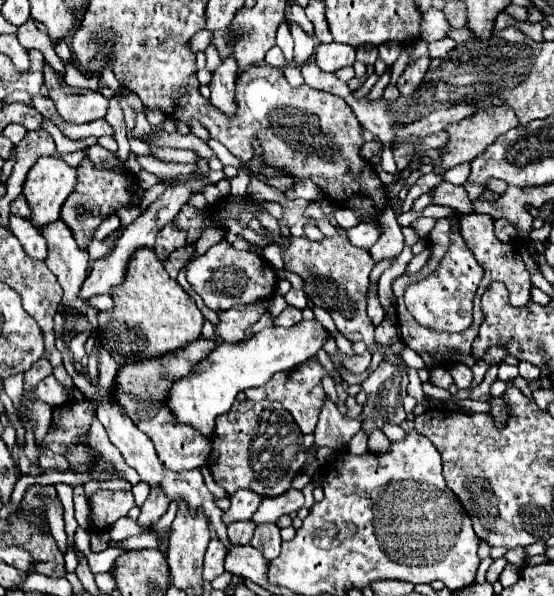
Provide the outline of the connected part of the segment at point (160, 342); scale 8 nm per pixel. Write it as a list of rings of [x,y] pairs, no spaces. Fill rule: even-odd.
[[[140,247],[136,253],[132,253],[124,283],[112,289],[112,299],[114,307],[110,311],[98,313],[98,339],[120,365],[124,361],[164,355],[200,337],[204,315],[196,307],[194,299],[170,279],[162,267],[162,261],[150,247]]]

